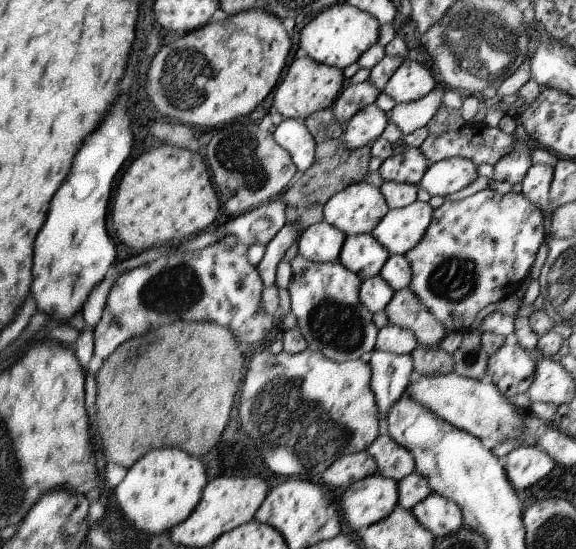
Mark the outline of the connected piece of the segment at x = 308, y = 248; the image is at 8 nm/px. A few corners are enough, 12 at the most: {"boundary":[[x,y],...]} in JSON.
{"boundary":[[323,220],[302,231],[297,254],[336,262],[345,232]]}

